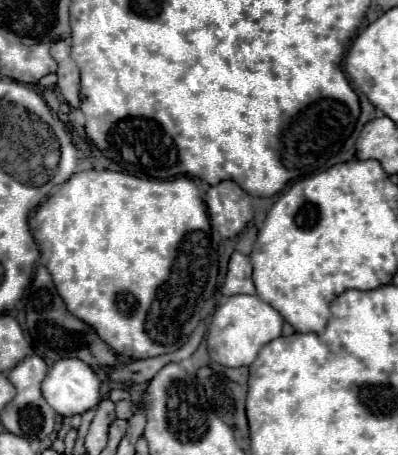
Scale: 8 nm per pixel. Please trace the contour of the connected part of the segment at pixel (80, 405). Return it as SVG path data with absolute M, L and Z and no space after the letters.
M76 357L60 359L42 381L42 395L60 415L84 413L100 403L100 381L90 365Z

